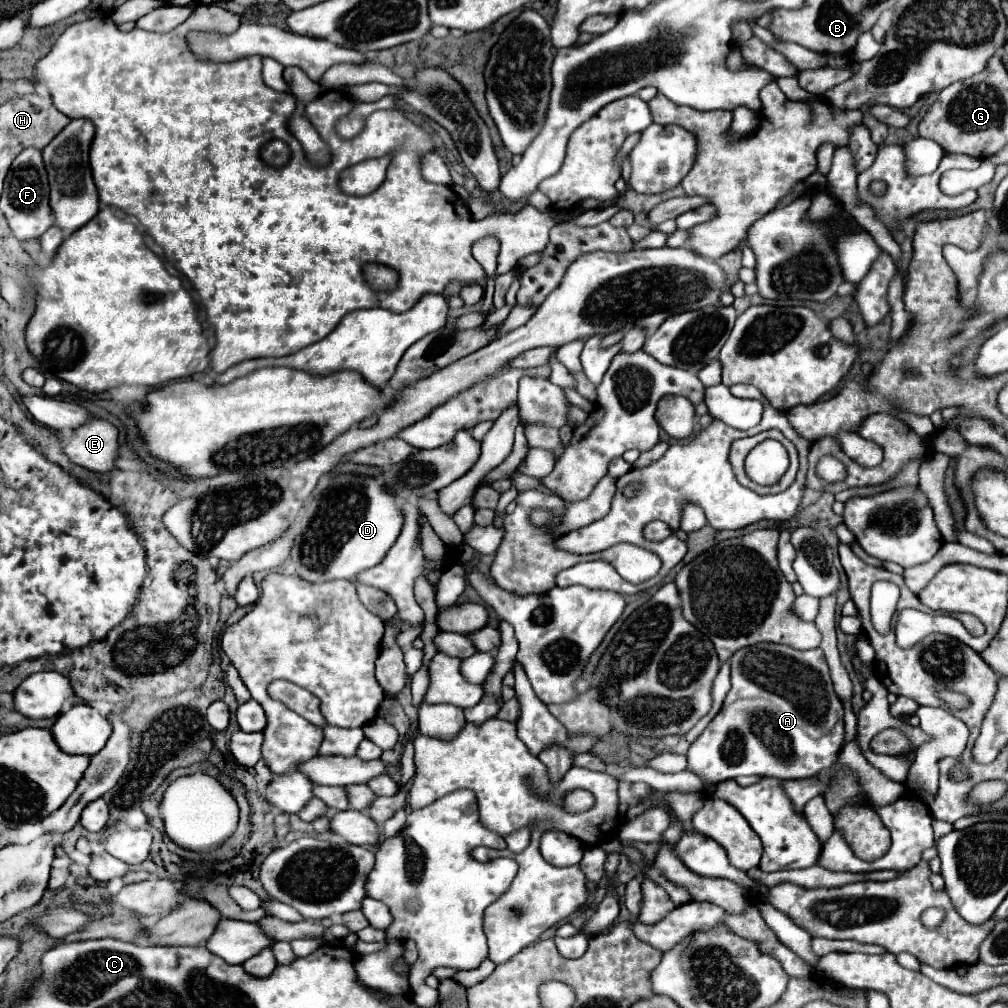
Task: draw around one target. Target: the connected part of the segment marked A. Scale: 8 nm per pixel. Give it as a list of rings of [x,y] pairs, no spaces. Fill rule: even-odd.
[[[762,642],[740,648],[730,664],[732,688],[722,710],[692,742],[688,770],[716,784],[738,776],[802,780],[830,770],[830,786],[824,792],[828,810],[836,816],[844,806],[862,806],[858,774],[836,768],[844,742],[844,706],[832,688],[824,652]]]

